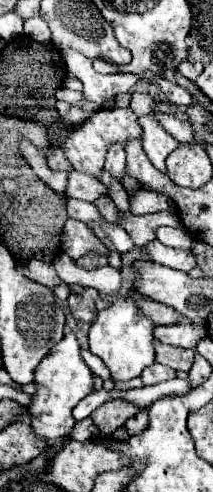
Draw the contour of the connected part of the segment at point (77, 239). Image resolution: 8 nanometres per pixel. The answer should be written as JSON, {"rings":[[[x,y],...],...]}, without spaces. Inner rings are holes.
{"rings":[[[67,220],[65,228],[63,228],[63,238],[61,238],[61,250],[65,254],[69,254],[73,260],[89,254],[89,252],[99,252],[107,256],[107,250],[103,248],[103,244],[99,244],[99,240],[95,240],[93,230],[77,220]]]}

